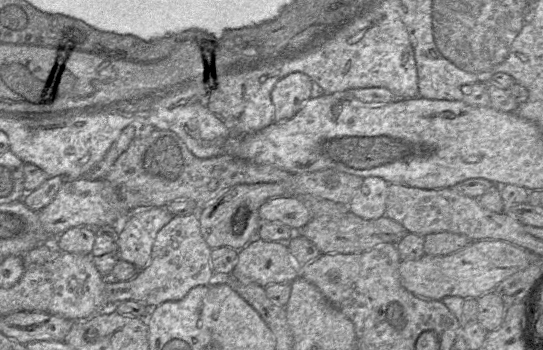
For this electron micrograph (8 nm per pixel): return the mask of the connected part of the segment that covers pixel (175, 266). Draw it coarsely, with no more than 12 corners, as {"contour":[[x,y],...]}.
{"contour":[[198,212],[157,233],[150,262],[106,281],[112,307],[152,309],[215,280]]}

